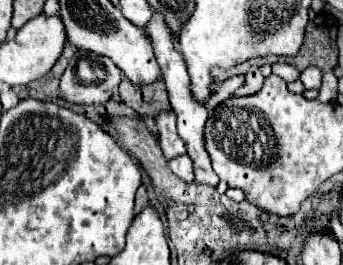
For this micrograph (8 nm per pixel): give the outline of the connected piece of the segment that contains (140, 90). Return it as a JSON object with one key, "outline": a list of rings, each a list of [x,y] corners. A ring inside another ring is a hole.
{"outline":[[[124,77],[120,83],[120,99],[128,107],[132,107],[140,117],[152,117],[152,119],[170,107],[166,85],[162,79],[156,81],[154,85],[136,87]]]}

